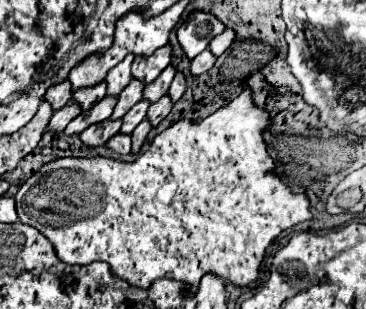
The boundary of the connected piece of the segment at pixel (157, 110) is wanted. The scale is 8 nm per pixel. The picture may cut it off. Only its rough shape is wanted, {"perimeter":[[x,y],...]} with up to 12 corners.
{"perimeter":[[168,94],[156,100],[146,118],[158,126],[172,110],[174,102]]}

